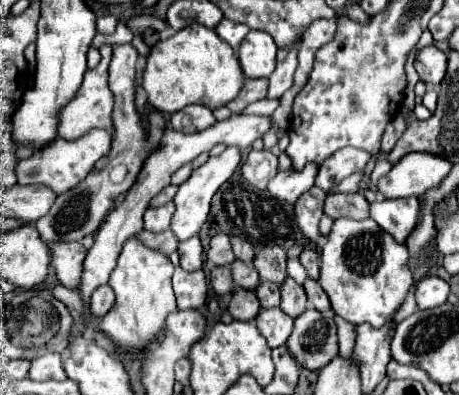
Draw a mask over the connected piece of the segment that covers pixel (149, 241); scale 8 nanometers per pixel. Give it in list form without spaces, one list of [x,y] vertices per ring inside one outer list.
[[[139,231],[135,235],[145,247],[155,249],[163,255],[169,255],[173,251],[177,251],[177,239],[173,239],[171,231],[163,231],[163,233],[149,233],[149,231]]]

